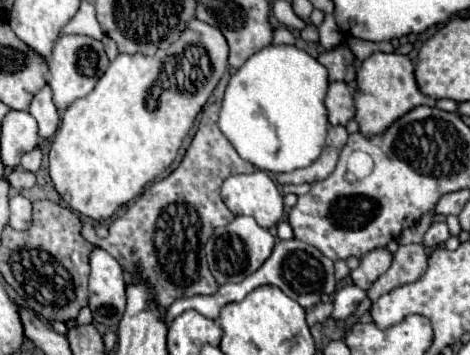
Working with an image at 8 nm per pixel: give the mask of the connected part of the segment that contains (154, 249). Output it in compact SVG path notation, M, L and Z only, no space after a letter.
M207 104L203 108L203 116L199 122L199 128L193 136L191 146L187 148L187 154L183 156L181 164L165 178L155 184L151 184L129 208L123 216L115 218L109 226L109 236L99 242L103 250L107 250L117 262L123 266L125 272L131 276L137 276L141 270L141 280L151 286L151 292L155 294L155 300L159 306L171 306L177 298L195 296L195 294L215 294L217 282L205 262L205 242L213 234L215 226L227 226L235 216L221 200L221 184L223 178L231 174L251 174L255 166L247 160L243 160L237 150L233 150L233 144L221 134L219 126L219 106Z

